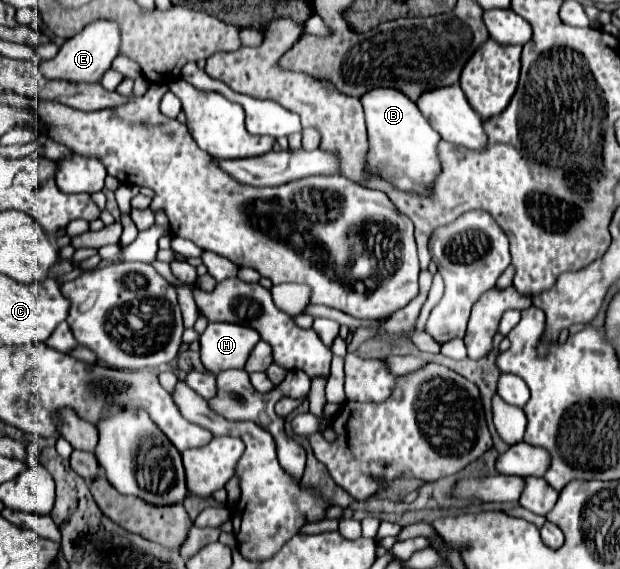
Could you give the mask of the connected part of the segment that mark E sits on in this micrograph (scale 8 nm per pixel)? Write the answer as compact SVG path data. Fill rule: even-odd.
M94 21L86 25L78 35L68 39L56 53L54 59L40 63L40 75L46 79L64 79L72 83L98 83L110 69L112 59L118 55L120 29L114 21Z

